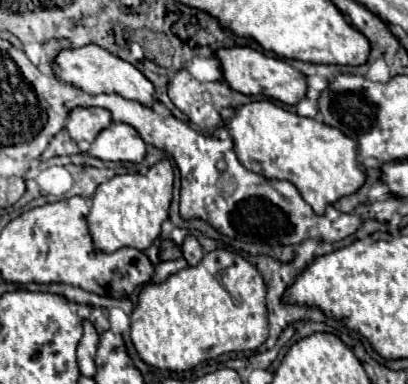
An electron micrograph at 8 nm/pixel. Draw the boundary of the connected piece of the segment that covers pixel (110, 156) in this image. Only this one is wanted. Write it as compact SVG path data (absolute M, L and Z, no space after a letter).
M113 123L103 129L93 141L89 155L103 161L131 161L141 163L145 159L147 145L135 127L127 123Z

